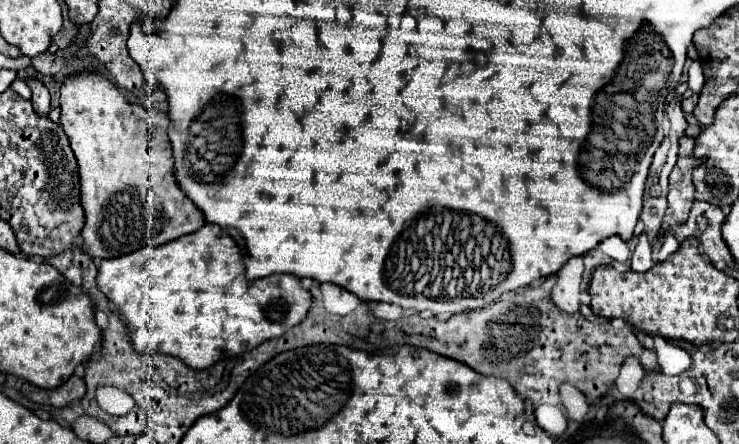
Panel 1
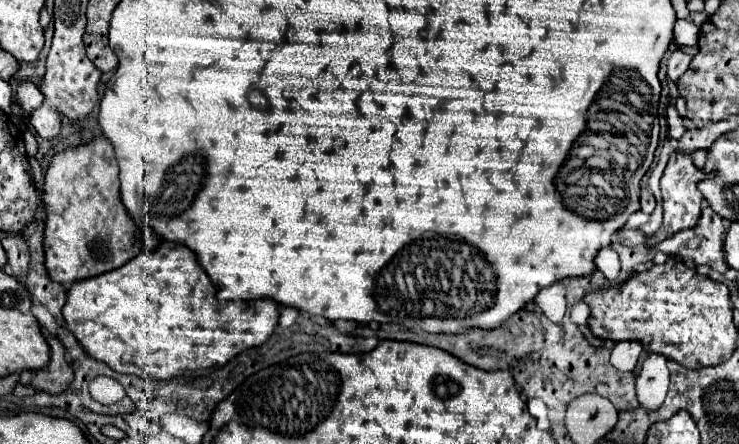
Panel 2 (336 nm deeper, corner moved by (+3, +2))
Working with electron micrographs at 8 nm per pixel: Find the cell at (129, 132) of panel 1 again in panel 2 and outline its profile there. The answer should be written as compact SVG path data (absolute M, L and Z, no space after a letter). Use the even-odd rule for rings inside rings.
M105 137L93 139L89 145L73 147L57 153L45 173L43 183L43 205L47 211L43 249L45 249L45 269L51 281L75 283L101 273L113 271L137 255L135 249L135 221L127 215L119 197L119 167Z

